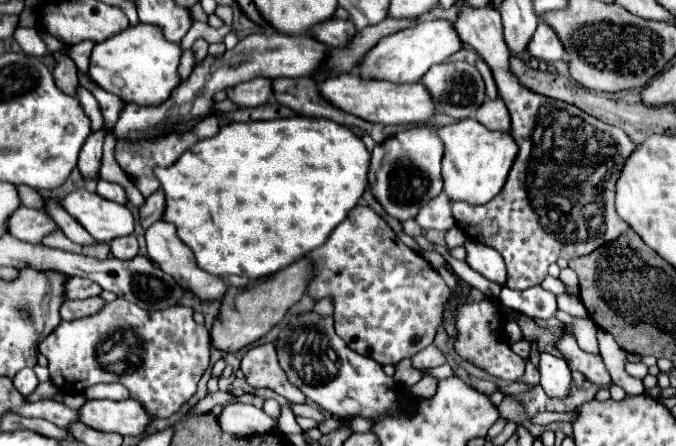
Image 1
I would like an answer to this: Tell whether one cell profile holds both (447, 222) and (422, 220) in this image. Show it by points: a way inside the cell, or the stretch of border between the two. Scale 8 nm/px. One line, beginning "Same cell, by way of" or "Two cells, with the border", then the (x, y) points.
Same cell, by way of (435, 224)

